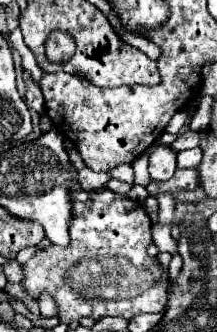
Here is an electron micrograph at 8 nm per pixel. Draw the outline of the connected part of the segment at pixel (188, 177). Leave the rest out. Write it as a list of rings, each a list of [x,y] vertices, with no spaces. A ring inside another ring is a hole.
[[[177,169],[175,175],[169,179],[169,181],[163,181],[163,183],[157,183],[157,181],[151,181],[147,185],[147,191],[149,193],[161,193],[161,191],[173,191],[173,189],[195,189],[199,185],[199,169]]]

